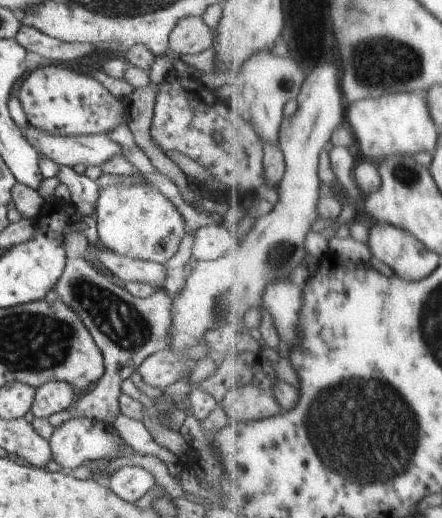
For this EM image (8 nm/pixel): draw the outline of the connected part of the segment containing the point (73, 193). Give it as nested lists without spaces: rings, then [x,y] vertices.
[[[57,166],[58,181],[67,187],[70,203],[82,214],[93,214],[98,196],[95,182],[85,174],[77,174],[72,167]]]

